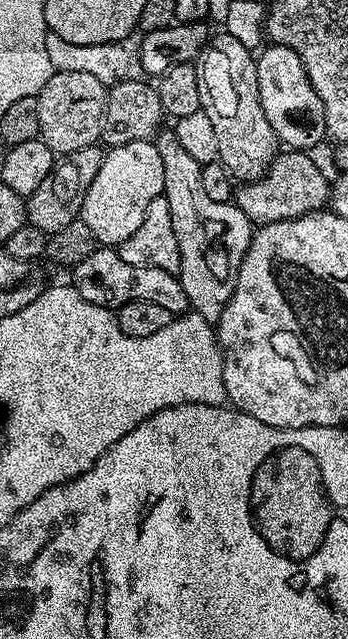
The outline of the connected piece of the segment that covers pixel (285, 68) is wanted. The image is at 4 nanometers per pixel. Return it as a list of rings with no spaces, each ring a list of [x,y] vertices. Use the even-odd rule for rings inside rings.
[[[268,44],[258,54],[255,66],[257,67],[257,91],[261,95],[261,108],[265,110],[265,119],[269,119],[269,127],[273,127],[280,146],[291,151],[314,150],[314,145],[321,144],[323,137],[325,141],[328,136],[325,103],[321,103],[321,95],[313,91],[313,83],[297,51],[284,45]]]

